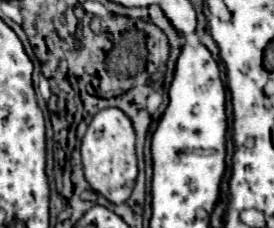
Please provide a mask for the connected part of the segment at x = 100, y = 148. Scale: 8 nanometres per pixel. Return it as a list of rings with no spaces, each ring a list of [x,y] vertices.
[[[104,109],[96,113],[82,139],[80,151],[82,151],[84,177],[90,183],[90,187],[114,205],[124,203],[130,197],[138,175],[136,153],[134,153],[134,129],[130,119],[120,109]]]

